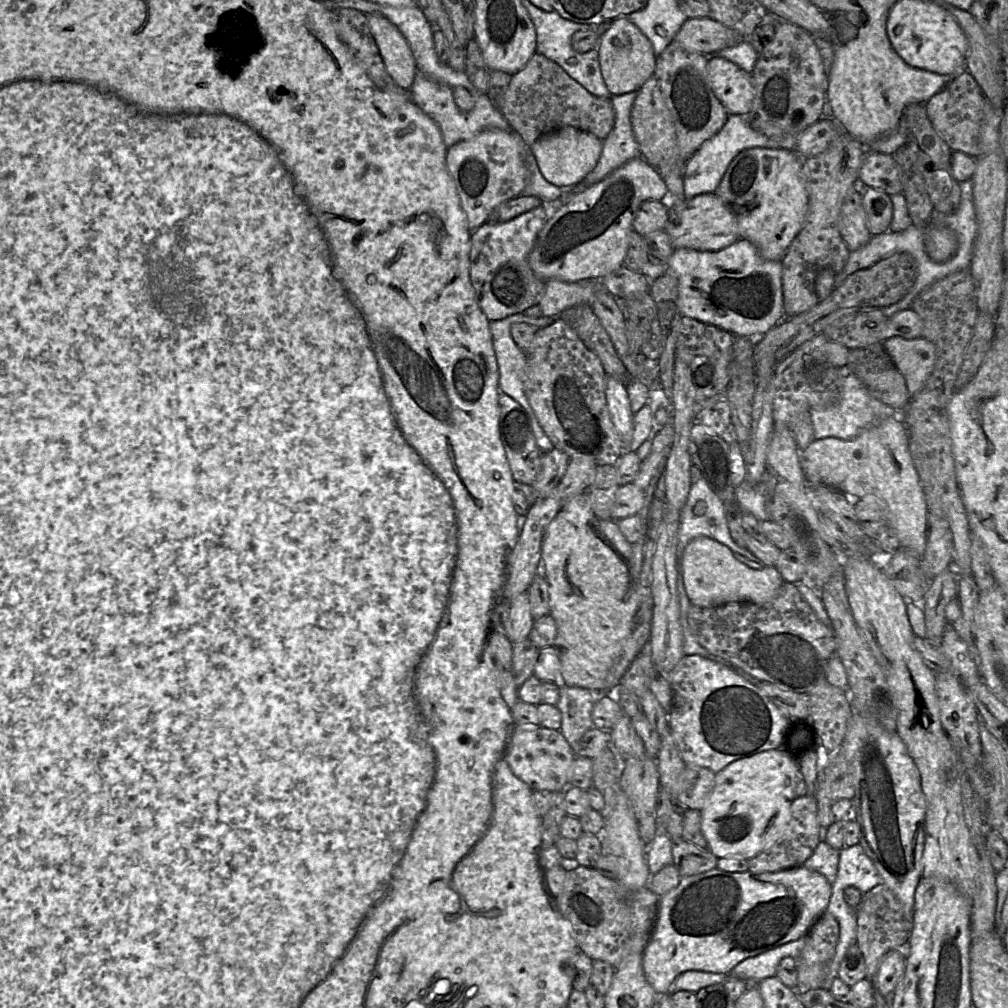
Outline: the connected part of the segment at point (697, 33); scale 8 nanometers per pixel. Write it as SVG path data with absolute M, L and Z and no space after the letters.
M711 17L687 19L674 38L686 51L704 55L716 54L745 40L738 31Z

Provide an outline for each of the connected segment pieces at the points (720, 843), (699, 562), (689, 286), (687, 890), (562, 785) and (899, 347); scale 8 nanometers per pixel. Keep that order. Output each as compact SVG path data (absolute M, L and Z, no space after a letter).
M780 748L740 758L716 773L713 789L701 810L701 829L708 849L717 858L749 860L770 848L781 836L790 819L791 804L796 798L799 780L799 767Z
M698 537L688 543L681 557L681 570L690 604L701 608L732 602L764 605L775 598L784 583L775 567L751 569L740 563L728 547L708 537Z
M739 238L718 251L674 248L668 271L678 280L677 308L682 317L745 337L763 337L785 319L782 261L764 259L748 239Z
M804 865L762 874L726 872L715 867L703 873L683 876L675 888L659 898L653 931L642 955L646 980L657 994L666 994L683 972L730 974L736 965L748 958L805 937L826 911L831 895L832 883Z
M516 725L509 739L505 756L513 774L526 783L532 791L564 793L569 787L569 773L576 756L559 730L540 725Z
M892 337L881 344L904 377L912 398L923 388L935 368L937 354L934 344L923 337L912 340Z

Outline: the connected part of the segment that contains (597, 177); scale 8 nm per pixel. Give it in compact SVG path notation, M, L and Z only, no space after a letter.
M636 92L611 96L610 101L615 112L615 122L609 135L603 140L603 148L595 168L579 183L564 189L560 201L572 197L601 181L616 168L627 161L640 157L638 143L631 125L631 109Z

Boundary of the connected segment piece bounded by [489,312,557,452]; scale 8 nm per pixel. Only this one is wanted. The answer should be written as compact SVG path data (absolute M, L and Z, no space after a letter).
M523 312L516 313L514 315L507 316L501 320L490 321L490 331L492 334L492 342L493 348L495 351L497 364L498 364L498 371L499 371L499 389L500 392L503 392L513 399L515 399L528 413L529 418L531 420L532 428L534 431L534 435L537 441L538 446L543 452L550 451L554 448L553 443L548 438L546 433L544 432L543 428L541 427L527 397L524 390L524 369L526 365L527 353L522 351L511 336L511 326L514 323L523 322L527 323L531 326L541 328L551 324L557 317L548 317L548 316L541 316L538 318L532 318L525 315Z

